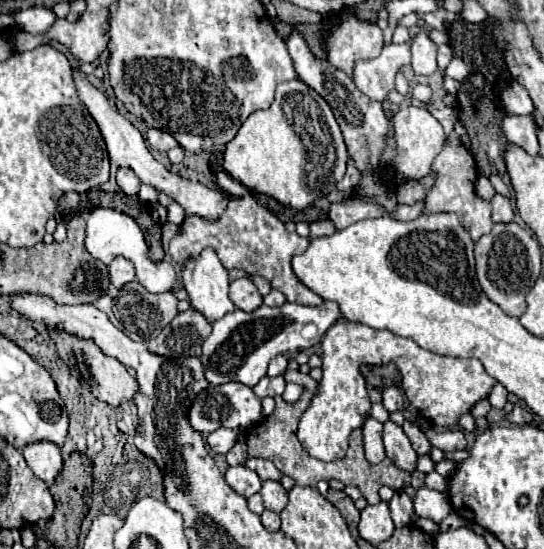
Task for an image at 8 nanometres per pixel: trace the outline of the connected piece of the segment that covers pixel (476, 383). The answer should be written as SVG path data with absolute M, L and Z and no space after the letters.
M340 318L322 338L322 380L320 380L320 390L314 396L312 404L308 406L308 410L302 414L300 426L298 426L298 440L300 444L306 448L306 452L318 460L324 462L332 462L332 460L342 460L346 456L348 450L348 436L350 430L354 428L362 428L364 424L364 416L370 410L370 402L368 402L367 383L364 382L362 374L360 374L360 364L388 364L394 362L398 366L398 370L402 372L402 385L408 402L418 408L418 412L422 416L426 416L432 424L438 426L452 426L458 422L460 414L466 414L472 410L472 406L486 398L492 390L492 386L496 384L496 380L492 376L488 376L488 372L484 368L480 368L480 360L478 358L448 358L448 356L440 356L434 354L430 350L420 348L414 340L410 338L402 338L396 336L388 330L372 330L364 324L356 324L356 322L348 322L346 318Z

